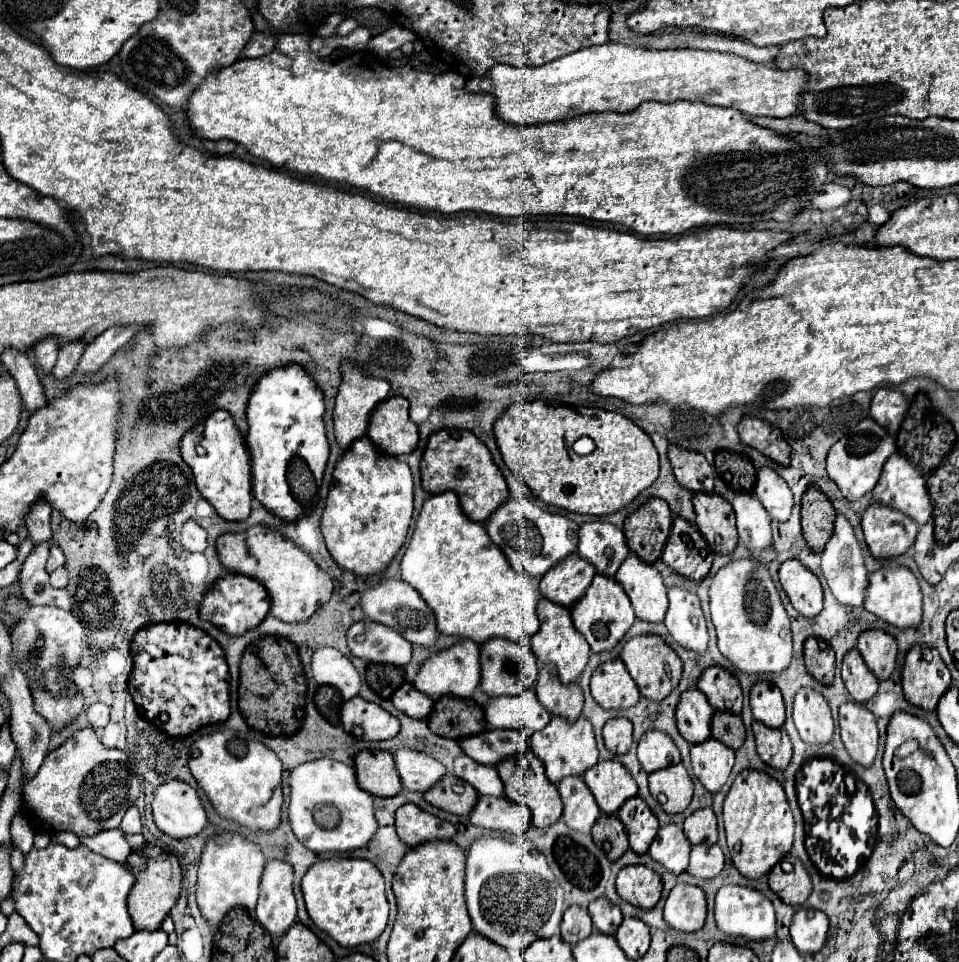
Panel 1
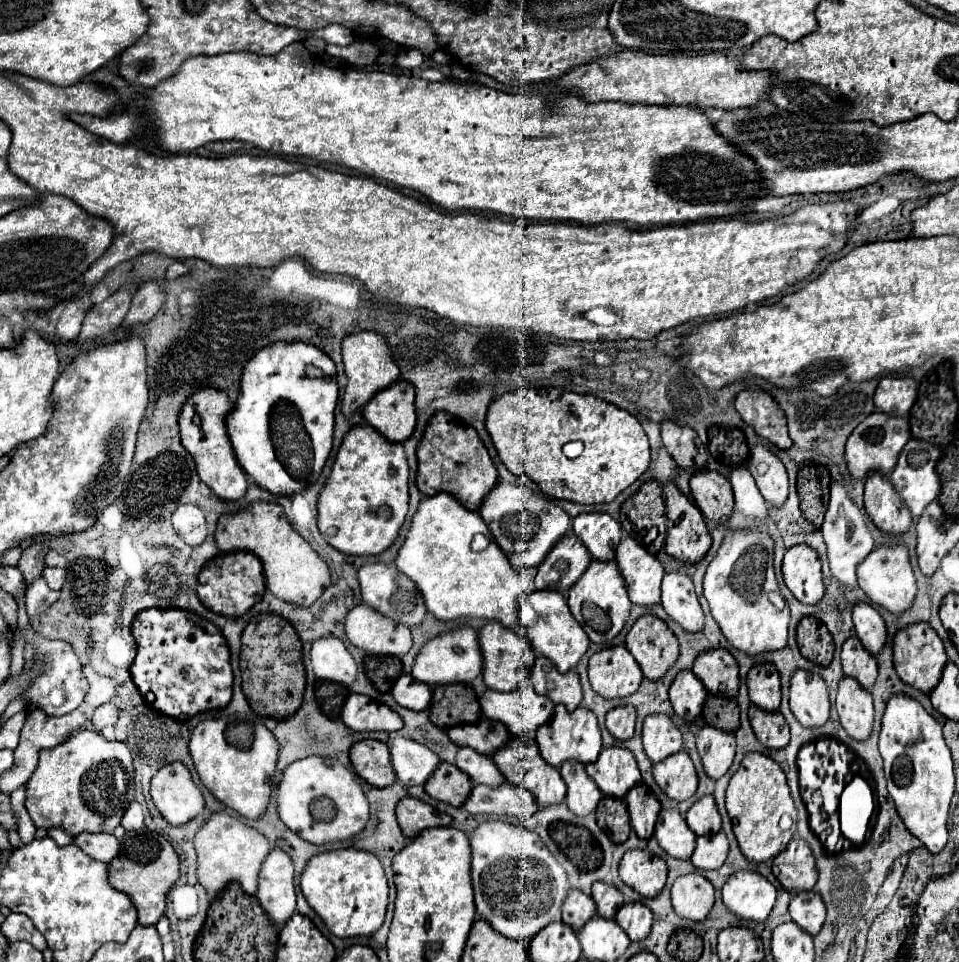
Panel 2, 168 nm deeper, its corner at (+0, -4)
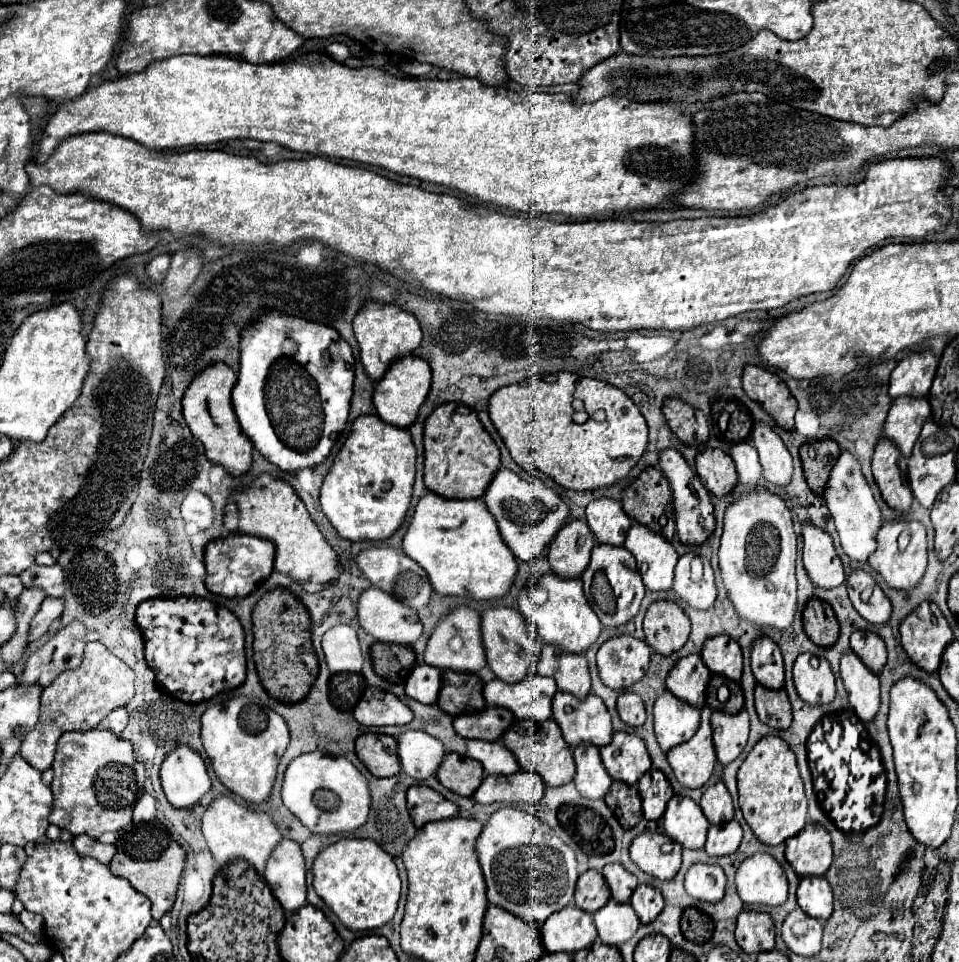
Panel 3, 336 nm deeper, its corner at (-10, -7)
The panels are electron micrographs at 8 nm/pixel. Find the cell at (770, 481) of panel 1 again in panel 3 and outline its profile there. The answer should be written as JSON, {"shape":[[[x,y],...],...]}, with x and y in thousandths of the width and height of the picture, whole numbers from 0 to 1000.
{"shape":[[[791,440],[783,448],[783,458],[791,471],[796,496],[808,506],[821,506],[825,502],[827,477],[812,452],[806,450],[804,444],[800,444],[798,440]]]}

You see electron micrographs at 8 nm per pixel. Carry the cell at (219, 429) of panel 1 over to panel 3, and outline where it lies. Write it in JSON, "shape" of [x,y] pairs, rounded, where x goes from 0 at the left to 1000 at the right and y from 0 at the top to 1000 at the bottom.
{"shape":[[[224,377],[222,381],[214,384],[210,390],[201,394],[197,400],[193,413],[191,413],[191,433],[199,446],[199,450],[212,460],[214,473],[224,483],[235,485],[235,490],[243,496],[255,494],[262,488],[262,471],[264,463],[262,458],[251,450],[251,444],[245,436],[243,421],[241,421],[241,406],[247,398],[245,388],[233,379]]]}

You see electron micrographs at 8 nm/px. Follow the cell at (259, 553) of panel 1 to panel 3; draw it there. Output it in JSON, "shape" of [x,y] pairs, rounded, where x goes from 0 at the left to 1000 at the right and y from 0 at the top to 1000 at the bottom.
{"shape":[[[272,494],[258,510],[243,512],[235,527],[233,544],[241,556],[253,554],[281,560],[287,567],[287,594],[310,604],[320,616],[341,612],[347,602],[353,602],[356,598],[349,573],[324,542],[316,521],[308,515],[303,504],[293,498]]]}

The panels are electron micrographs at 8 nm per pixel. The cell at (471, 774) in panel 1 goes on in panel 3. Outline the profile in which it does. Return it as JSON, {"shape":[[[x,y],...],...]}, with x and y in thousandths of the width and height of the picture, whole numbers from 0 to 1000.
{"shape":[[[489,768],[487,770],[487,787],[495,789],[504,795],[506,806],[533,806],[535,801],[541,801],[541,795],[537,793],[537,787],[522,774],[522,770],[499,770]]]}

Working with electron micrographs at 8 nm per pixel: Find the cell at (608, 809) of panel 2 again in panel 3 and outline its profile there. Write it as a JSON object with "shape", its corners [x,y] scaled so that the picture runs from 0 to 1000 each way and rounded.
{"shape":[[[639,814],[631,833],[633,833],[633,839],[641,845],[643,853],[650,858],[650,862],[662,860],[670,849],[668,831],[666,831],[664,818],[660,816]]]}

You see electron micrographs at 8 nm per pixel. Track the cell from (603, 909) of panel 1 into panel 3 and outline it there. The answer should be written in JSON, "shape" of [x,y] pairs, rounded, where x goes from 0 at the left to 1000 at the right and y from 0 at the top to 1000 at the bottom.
{"shape":[[[645,897],[633,899],[633,903],[629,903],[629,912],[637,926],[637,935],[641,935],[645,939],[656,939],[658,928],[664,922],[664,912],[658,910],[656,905],[652,905]]]}

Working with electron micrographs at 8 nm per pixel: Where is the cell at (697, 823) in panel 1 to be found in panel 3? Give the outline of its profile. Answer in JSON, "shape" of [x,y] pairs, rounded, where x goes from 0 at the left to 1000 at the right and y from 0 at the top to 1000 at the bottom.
{"shape":[[[750,812],[743,818],[737,818],[731,828],[731,841],[741,858],[750,858],[750,853],[762,853],[764,851],[764,835],[758,818],[754,812]]]}

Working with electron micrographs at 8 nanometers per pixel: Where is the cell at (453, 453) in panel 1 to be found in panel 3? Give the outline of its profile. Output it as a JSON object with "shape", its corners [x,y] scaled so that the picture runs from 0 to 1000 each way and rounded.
{"shape":[[[464,419],[460,423],[456,423],[445,440],[443,440],[443,504],[447,510],[462,515],[462,517],[470,517],[470,519],[502,519],[512,502],[512,496],[516,496],[518,488],[522,485],[522,477],[520,477],[520,467],[516,463],[516,458],[510,454],[510,450],[504,446],[504,442],[497,436],[495,427],[489,427],[487,431],[477,429],[477,419]]]}

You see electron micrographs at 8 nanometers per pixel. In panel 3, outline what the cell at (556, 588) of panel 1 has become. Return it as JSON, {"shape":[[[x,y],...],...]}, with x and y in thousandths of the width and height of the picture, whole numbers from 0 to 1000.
{"shape":[[[593,542],[572,567],[572,587],[575,594],[585,602],[604,602],[612,583],[616,581],[616,571],[620,569],[620,558],[612,550],[610,542]]]}

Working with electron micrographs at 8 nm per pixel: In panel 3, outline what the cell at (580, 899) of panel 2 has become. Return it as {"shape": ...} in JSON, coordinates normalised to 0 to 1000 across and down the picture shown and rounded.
{"shape":[[[612,905],[604,912],[602,924],[600,924],[600,941],[608,945],[610,949],[620,949],[635,937],[635,924],[631,920],[631,914],[620,907]]]}

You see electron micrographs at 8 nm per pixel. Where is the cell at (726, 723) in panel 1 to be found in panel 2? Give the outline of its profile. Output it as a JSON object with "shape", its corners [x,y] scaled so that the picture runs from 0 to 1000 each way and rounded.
{"shape":[[[739,721],[731,740],[735,753],[766,761],[771,757],[771,734],[766,726]]]}

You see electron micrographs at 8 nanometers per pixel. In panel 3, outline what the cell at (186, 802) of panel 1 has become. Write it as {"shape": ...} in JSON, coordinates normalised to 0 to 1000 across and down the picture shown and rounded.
{"shape":[[[187,774],[168,795],[168,816],[182,841],[199,841],[220,820],[214,791],[195,774]]]}

